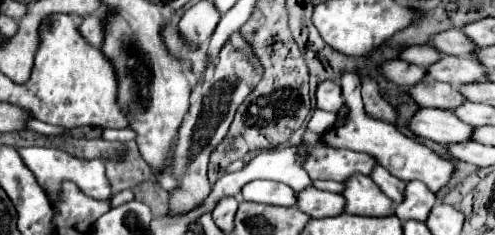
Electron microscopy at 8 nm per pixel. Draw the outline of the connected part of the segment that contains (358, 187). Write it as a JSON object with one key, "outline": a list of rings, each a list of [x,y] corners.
{"outline":[[[354,175],[346,181],[346,213],[362,217],[388,217],[394,215],[394,203],[382,193],[382,189],[364,175]]]}

